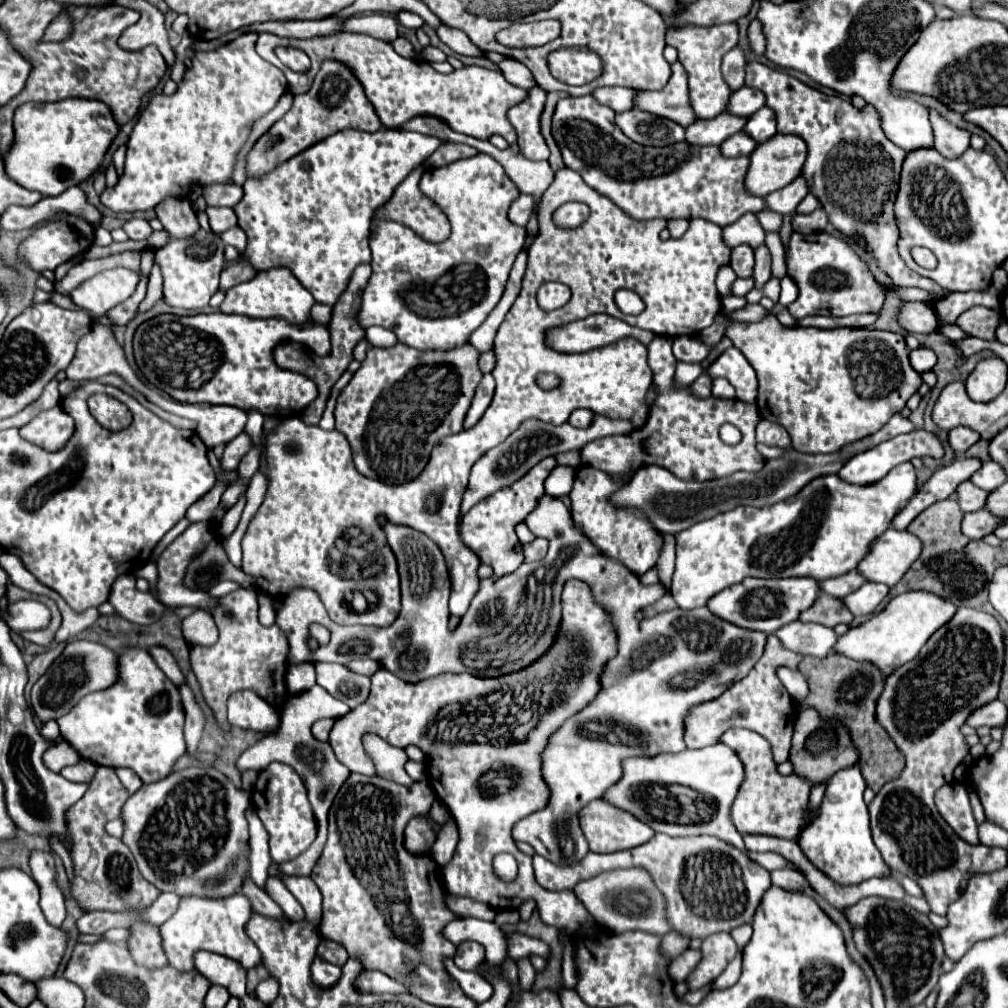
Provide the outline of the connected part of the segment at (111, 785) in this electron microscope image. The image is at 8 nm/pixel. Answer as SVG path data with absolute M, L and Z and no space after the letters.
M99 766L95 778L91 780L83 798L69 808L67 826L73 834L73 848L69 850L75 866L75 882L71 884L73 898L87 912L93 910L137 910L147 908L161 892L145 882L137 870L137 862L131 850L121 842L121 838L113 838L105 832L105 824L113 818L121 816L121 806L127 802L129 794L119 782L113 768Z

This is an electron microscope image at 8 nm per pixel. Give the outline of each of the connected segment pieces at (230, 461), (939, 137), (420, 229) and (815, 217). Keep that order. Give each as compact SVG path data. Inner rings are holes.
M239 434L235 440L231 440L225 446L225 452L221 458L221 470L235 470L249 448L251 448L251 440L247 434Z
M929 108L929 120L933 126L935 150L939 150L945 158L957 158L969 148L969 132L953 126L947 118L943 118L937 110Z
M419 166L405 178L405 182L397 186L393 196L375 210L375 214L385 220L397 220L413 228L426 241L441 242L449 236L449 220L417 188L421 176L423 168Z
M821 206L815 212L807 214L807 216L801 216L801 214L793 216L793 230L797 230L799 234L823 232L825 226L827 226L827 214L825 214L825 210Z

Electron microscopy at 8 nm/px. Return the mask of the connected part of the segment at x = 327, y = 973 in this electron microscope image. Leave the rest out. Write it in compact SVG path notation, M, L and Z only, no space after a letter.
M315 956L313 966L311 966L311 974L313 974L313 982L321 988L329 988L333 986L339 976L341 976L341 968L337 968L335 964L325 962L321 956Z

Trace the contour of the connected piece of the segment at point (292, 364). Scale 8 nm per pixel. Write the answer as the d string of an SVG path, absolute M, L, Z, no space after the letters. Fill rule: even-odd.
M361 264L357 266L357 270L353 272L353 278L349 278L349 286L345 288L345 292L341 294L341 298L335 302L333 306L333 318L331 318L331 324L329 324L329 330L331 330L331 354L327 356L317 356L313 362L297 362L297 344L295 342L281 342L275 350L273 350L273 358L275 362L279 362L281 368L287 368L287 370L293 370L293 372L299 372L299 374L305 374L307 378L311 378L315 384L317 384L317 390L319 390L319 396L299 414L299 418L305 422L305 424L319 424L321 420L321 414L325 410L325 402L331 394L331 388L333 384L341 378L341 374L347 370L347 366L351 364L353 360L353 348L359 340L365 338L365 330L359 328L357 320L355 320L355 314L357 314L357 308L361 306L361 294L363 294L363 288L367 286L367 280L371 276L371 264Z

